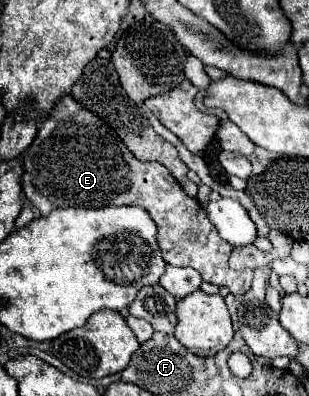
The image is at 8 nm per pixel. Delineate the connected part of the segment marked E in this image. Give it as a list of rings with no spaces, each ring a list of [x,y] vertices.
[[[71,94],[61,96],[53,104],[33,144],[23,152],[23,166],[23,194],[41,216],[47,216],[55,208],[69,206],[141,206],[157,224],[157,242],[167,264],[195,268],[205,282],[227,286],[235,296],[251,288],[253,270],[229,270],[233,246],[221,240],[197,198],[191,198],[165,166],[137,160],[115,130],[91,110],[77,104]]]

